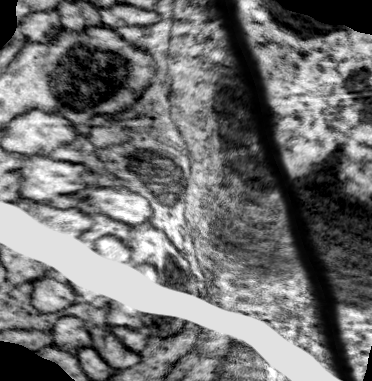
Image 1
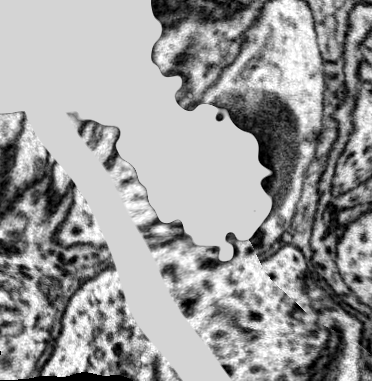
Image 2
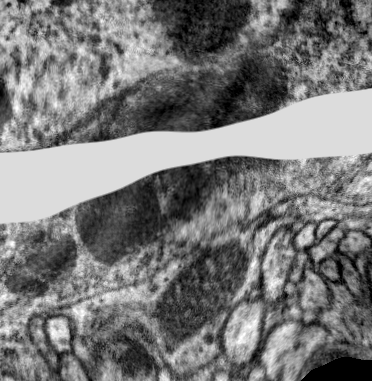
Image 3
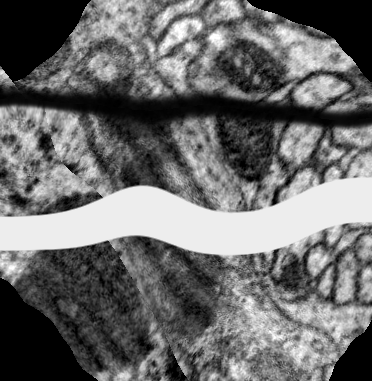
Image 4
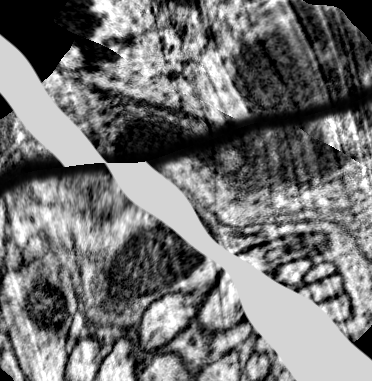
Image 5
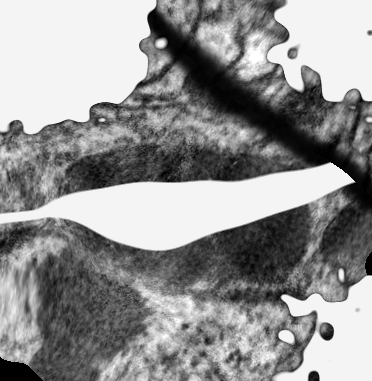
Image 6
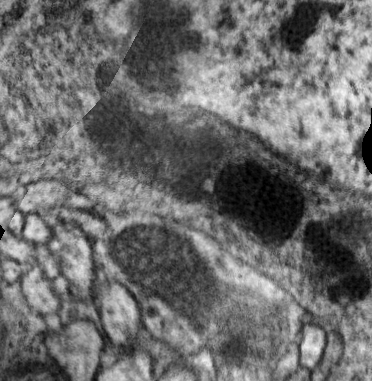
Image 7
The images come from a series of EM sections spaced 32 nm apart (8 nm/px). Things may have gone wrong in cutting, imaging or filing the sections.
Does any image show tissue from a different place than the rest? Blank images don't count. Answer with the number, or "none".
2

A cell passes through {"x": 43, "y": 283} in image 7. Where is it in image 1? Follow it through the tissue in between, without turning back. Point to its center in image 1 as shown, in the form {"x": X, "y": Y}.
{"x": 48, "y": 295}

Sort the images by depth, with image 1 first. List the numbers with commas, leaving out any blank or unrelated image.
1, 4, 5, 6, 3, 7

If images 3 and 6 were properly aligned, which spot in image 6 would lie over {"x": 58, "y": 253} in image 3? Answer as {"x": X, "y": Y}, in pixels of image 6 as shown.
{"x": 343, "y": 237}

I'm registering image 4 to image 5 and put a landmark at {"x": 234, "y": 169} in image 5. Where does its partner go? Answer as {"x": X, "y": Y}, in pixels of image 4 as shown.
{"x": 185, "y": 185}

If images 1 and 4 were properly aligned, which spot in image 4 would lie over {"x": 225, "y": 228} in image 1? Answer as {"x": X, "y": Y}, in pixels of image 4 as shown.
{"x": 202, "y": 264}

